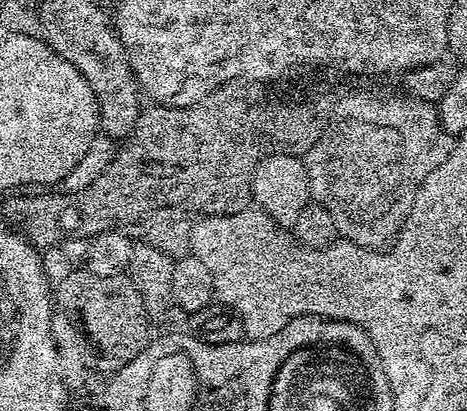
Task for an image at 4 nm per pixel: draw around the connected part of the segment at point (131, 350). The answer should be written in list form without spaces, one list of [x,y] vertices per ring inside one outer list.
[[[73,269],[65,280],[55,284],[54,303],[63,314],[71,317],[91,354],[92,351],[96,354],[97,365],[107,373],[121,371],[148,347],[150,316],[127,274],[98,277],[86,269]]]

